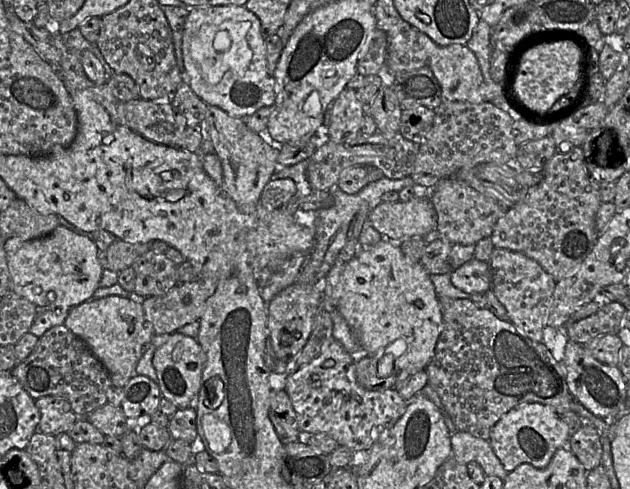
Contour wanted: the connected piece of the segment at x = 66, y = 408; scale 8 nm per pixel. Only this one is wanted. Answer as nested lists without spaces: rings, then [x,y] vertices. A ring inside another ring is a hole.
[[[45,396],[35,400],[40,412],[39,430],[47,435],[57,436],[68,433],[78,417],[70,402],[60,396]]]

